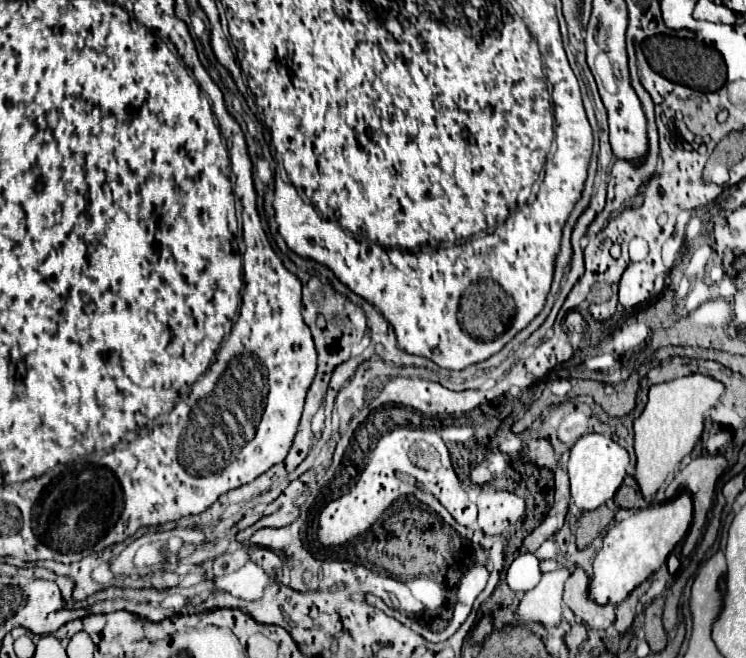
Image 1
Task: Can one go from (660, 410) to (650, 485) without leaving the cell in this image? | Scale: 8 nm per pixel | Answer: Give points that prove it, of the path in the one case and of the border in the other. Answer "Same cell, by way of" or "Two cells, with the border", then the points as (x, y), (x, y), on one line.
Same cell, by way of (662, 448)

